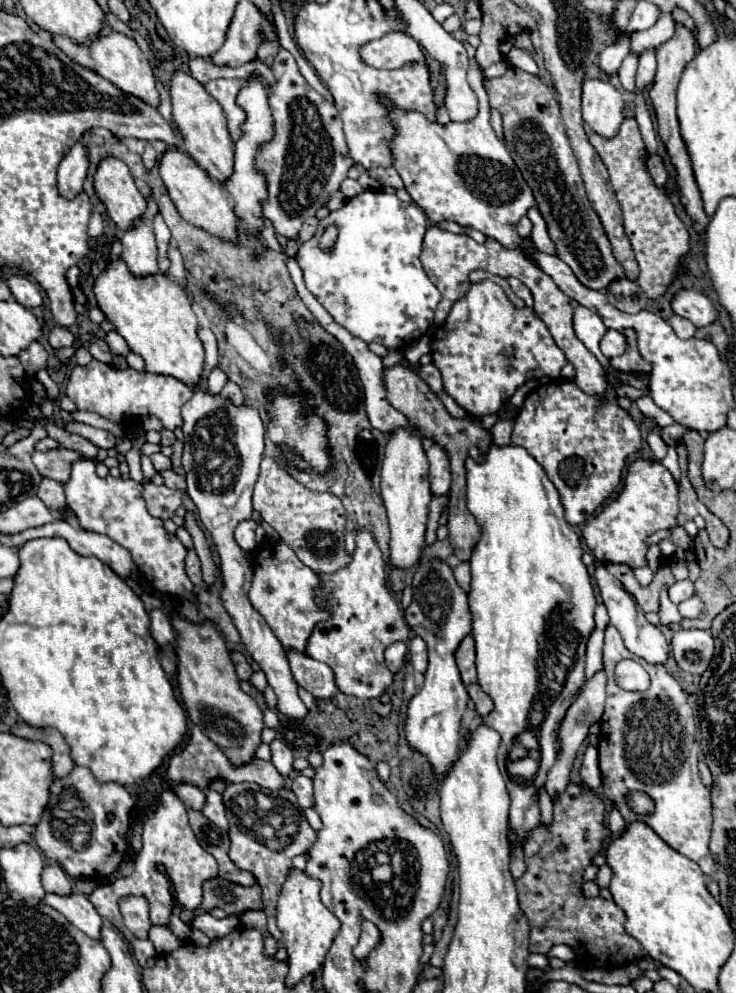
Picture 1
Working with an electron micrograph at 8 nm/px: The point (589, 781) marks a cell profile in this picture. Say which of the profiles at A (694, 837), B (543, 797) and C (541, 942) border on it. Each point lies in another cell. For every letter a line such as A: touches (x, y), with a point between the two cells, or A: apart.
A: touches (599, 768)
B: apart
C: touches (588, 787)

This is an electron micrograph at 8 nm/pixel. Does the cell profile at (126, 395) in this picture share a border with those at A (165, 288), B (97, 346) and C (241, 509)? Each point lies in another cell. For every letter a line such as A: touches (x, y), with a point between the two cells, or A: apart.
A: touches (170, 376)
B: touches (102, 361)
C: touches (182, 407)

